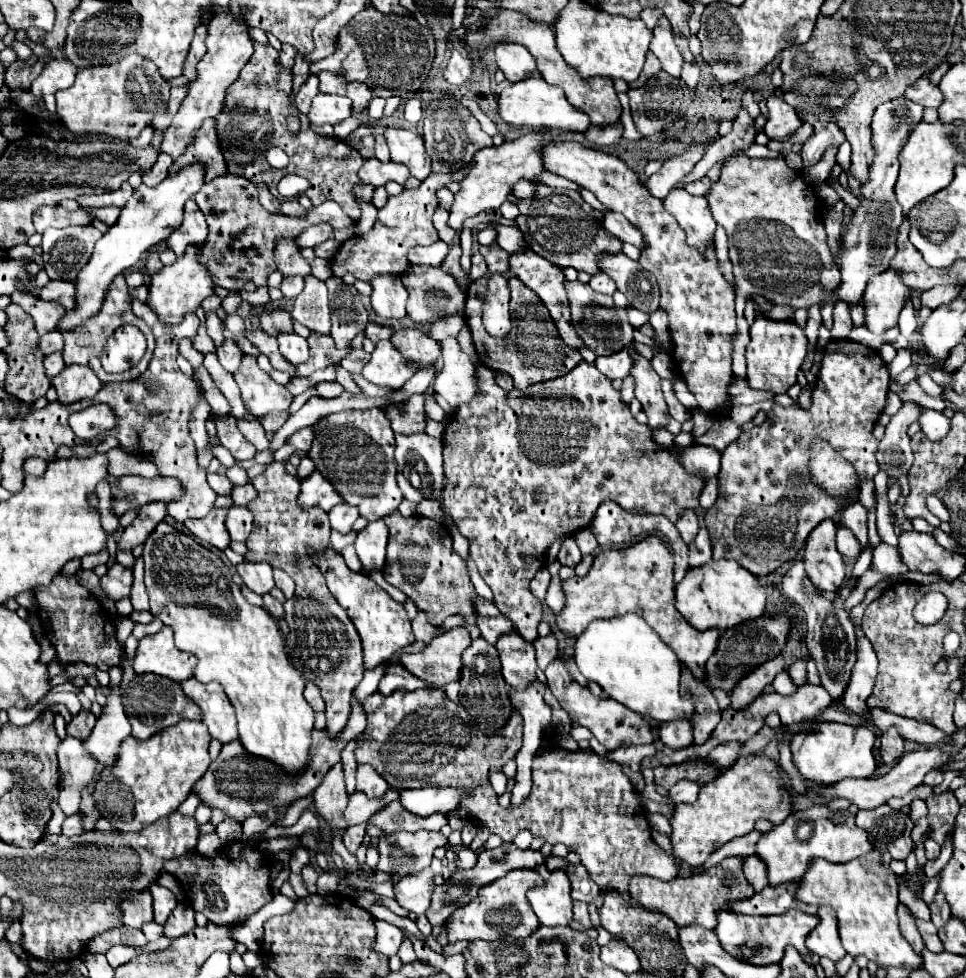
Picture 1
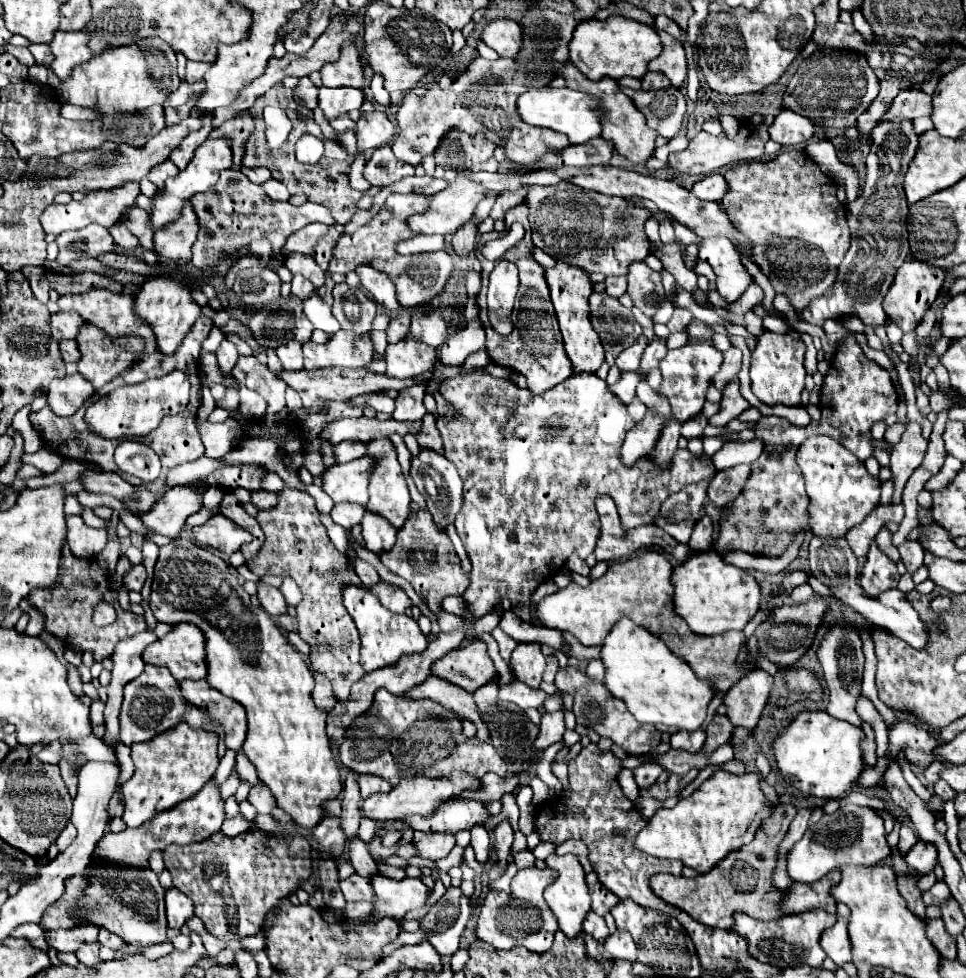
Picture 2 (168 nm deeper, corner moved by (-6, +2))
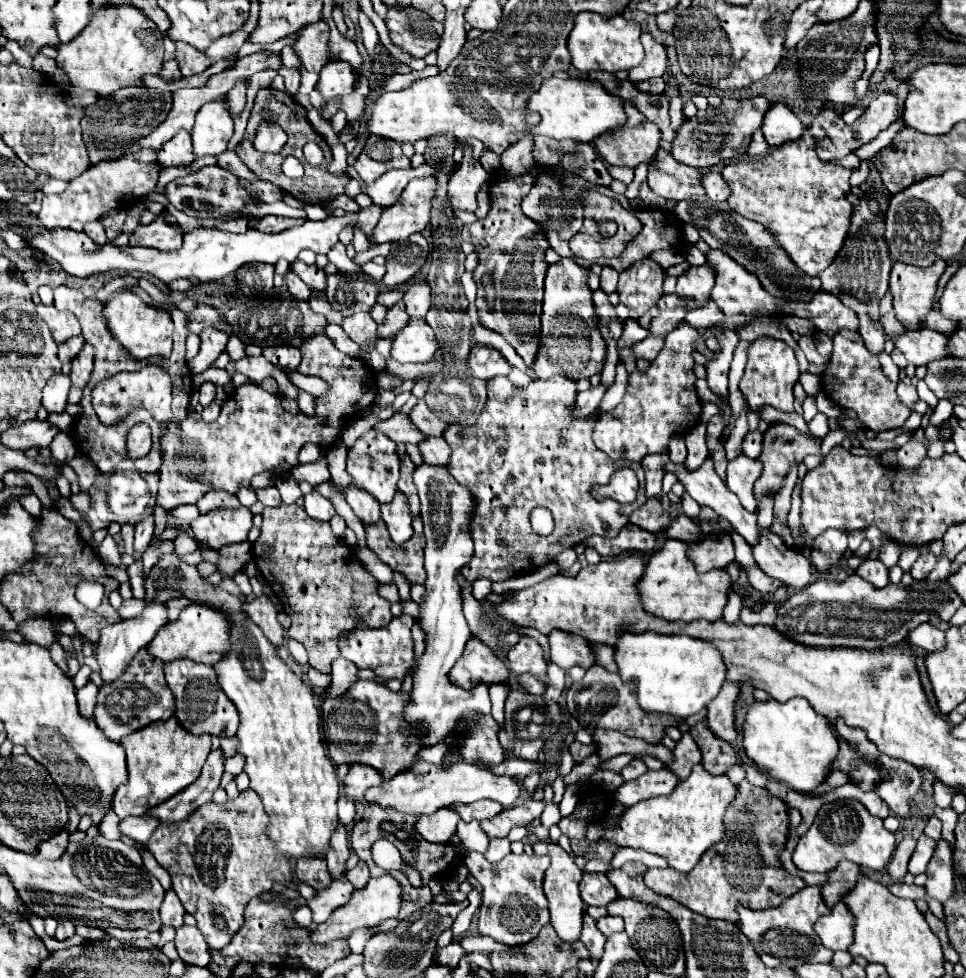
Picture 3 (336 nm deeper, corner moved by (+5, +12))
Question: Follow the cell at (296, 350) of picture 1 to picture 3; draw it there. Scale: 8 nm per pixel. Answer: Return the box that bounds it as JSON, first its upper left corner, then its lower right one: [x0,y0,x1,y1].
[262,346,300,370]

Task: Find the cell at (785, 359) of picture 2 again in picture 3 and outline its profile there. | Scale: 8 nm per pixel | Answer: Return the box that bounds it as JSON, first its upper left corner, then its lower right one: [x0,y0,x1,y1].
[740,338,800,412]

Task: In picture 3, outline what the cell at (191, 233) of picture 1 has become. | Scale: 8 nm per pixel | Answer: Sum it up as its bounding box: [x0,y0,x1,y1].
[128,214,182,250]

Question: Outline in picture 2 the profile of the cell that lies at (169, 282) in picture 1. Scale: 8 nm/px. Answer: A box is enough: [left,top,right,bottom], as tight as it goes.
[135,276,201,354]

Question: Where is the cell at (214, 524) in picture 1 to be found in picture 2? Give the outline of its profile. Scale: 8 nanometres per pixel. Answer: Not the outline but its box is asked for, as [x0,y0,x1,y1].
[193,514,251,554]

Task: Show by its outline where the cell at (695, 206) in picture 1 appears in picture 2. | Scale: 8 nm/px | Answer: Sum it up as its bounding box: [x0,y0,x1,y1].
[699,238,751,302]

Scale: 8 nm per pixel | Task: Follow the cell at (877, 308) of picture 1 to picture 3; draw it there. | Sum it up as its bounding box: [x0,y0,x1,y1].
[890,260,946,330]

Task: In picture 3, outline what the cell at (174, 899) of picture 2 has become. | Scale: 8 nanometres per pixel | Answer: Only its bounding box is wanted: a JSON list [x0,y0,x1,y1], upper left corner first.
[160,890,184,928]

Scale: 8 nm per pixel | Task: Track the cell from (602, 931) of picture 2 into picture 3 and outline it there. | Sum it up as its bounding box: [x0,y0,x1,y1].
[580,914,606,960]

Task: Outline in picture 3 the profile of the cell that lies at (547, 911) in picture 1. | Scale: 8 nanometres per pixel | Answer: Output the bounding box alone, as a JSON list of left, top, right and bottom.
[532,840,582,942]

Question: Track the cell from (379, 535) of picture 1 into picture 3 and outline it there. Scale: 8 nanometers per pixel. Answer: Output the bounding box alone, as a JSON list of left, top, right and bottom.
[346,486,380,524]

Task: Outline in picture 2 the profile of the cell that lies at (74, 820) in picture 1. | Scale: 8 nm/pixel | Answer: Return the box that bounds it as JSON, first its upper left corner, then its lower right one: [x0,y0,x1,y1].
[57,822,75,852]

